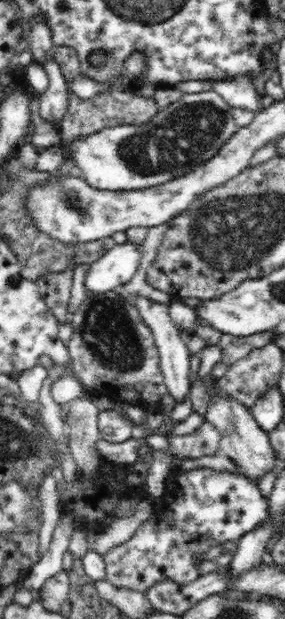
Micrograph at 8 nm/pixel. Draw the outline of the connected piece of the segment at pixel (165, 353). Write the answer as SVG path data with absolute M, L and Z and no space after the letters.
M138 296L136 298L136 309L143 322L149 327L149 330L153 333L156 347L159 351L160 367L163 378L165 379L166 387L169 394L178 402L182 402L186 395L189 394L192 384L190 383L190 350L188 346L184 344L182 340L182 331L180 331L175 323L171 320L169 314L169 303L162 304L160 302L154 302L148 298Z

